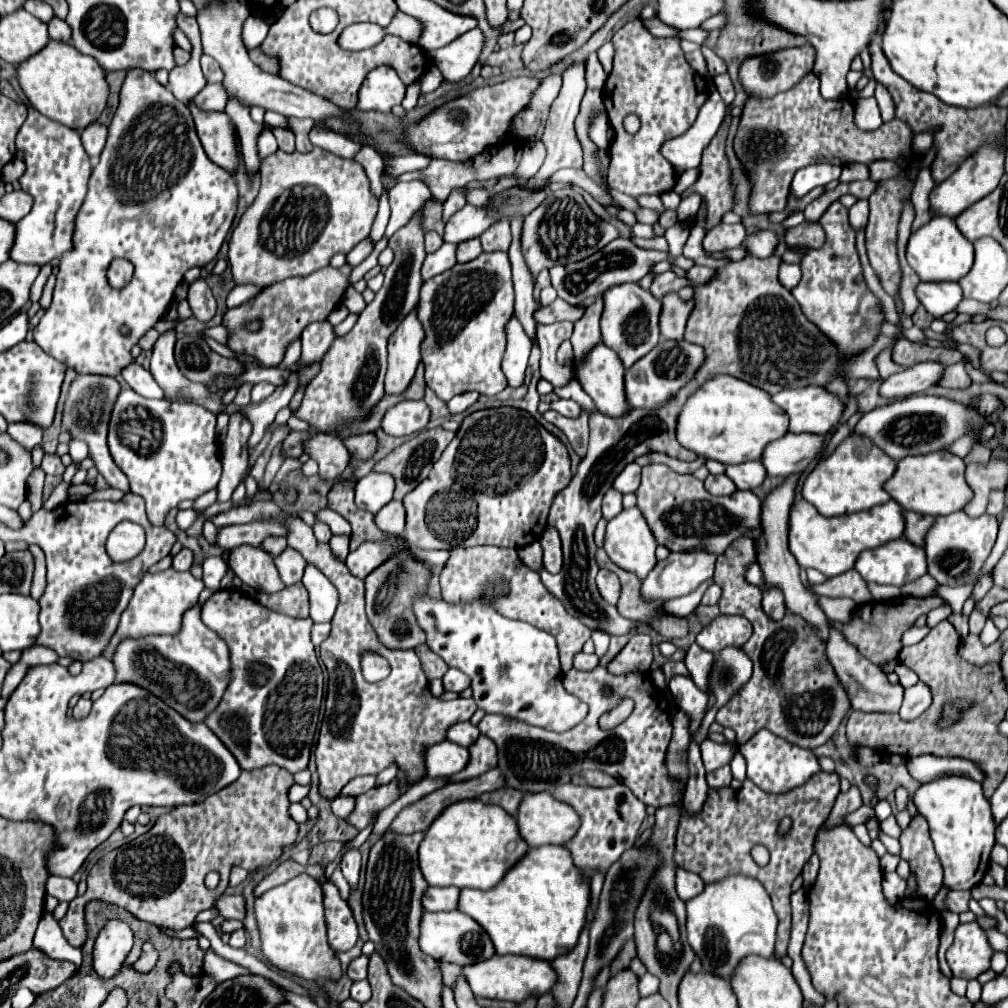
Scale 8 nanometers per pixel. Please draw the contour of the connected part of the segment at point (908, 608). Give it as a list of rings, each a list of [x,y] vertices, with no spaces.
[[[898,597],[898,599],[890,599],[890,601],[870,601],[862,607],[856,609],[854,617],[850,623],[842,625],[842,623],[834,623],[836,629],[840,629],[844,633],[844,637],[858,647],[858,651],[872,663],[882,665],[884,661],[896,659],[900,653],[900,637],[906,629],[912,627],[912,623],[920,617],[920,615],[928,615],[932,609],[942,607],[946,601],[940,597],[930,597],[930,599],[920,599],[920,597]]]

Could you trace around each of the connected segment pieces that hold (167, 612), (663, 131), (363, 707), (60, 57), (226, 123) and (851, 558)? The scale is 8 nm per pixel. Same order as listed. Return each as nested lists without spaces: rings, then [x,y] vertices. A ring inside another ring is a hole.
[[[170,567],[170,569],[154,573],[154,575],[146,573],[144,579],[134,589],[132,599],[120,617],[116,635],[112,635],[112,639],[108,641],[108,647],[104,649],[102,657],[112,661],[116,647],[124,639],[140,639],[144,635],[174,635],[176,631],[180,631],[184,611],[188,611],[188,607],[192,607],[198,601],[198,595],[202,589],[204,589],[204,583],[194,579],[190,571],[180,573]]]
[[[636,17],[632,21],[628,21],[622,29],[618,29],[612,37],[614,43],[614,67],[612,73],[608,75],[608,81],[604,85],[602,91],[602,99],[608,111],[608,119],[610,125],[614,129],[614,137],[610,141],[610,167],[608,167],[608,185],[616,191],[622,191],[626,195],[632,197],[640,197],[640,195],[660,195],[666,191],[672,191],[676,185],[676,169],[660,155],[660,145],[666,139],[678,137],[684,131],[688,131],[688,127],[692,127],[692,123],[696,121],[696,115],[700,111],[700,107],[706,101],[706,81],[692,71],[692,67],[688,67],[682,47],[680,47],[680,39],[658,39],[654,37],[642,23],[642,17]],[[628,101],[632,101],[632,111],[628,109]],[[628,113],[634,113],[642,127],[638,133],[630,135],[622,121],[628,117]]]
[[[298,515],[288,519],[286,541],[290,547],[300,551],[306,561],[314,563],[340,593],[330,637],[320,645],[320,657],[328,671],[326,711],[318,747],[314,751],[320,775],[320,793],[332,799],[356,775],[376,775],[392,761],[398,761],[398,767],[406,773],[404,779],[416,781],[424,771],[422,751],[442,741],[452,723],[468,721],[476,711],[474,699],[458,697],[452,701],[438,701],[428,693],[428,681],[418,655],[412,649],[390,651],[378,641],[364,611],[364,581],[352,577],[346,565],[332,557],[330,545],[318,543],[312,529]],[[366,649],[388,659],[392,673],[384,681],[364,681],[360,673],[360,655]]]
[[[50,41],[32,59],[18,65],[18,81],[24,89],[28,101],[48,119],[82,131],[84,127],[98,121],[100,113],[106,109],[110,95],[110,85],[106,81],[106,71],[96,63],[96,59],[82,55],[68,43]]]
[[[192,107],[194,125],[206,155],[226,171],[234,171],[238,165],[236,141],[234,141],[234,123],[222,113],[208,113]]]
[[[800,501],[790,511],[790,551],[802,569],[818,569],[826,577],[842,575],[852,569],[858,555],[866,549],[876,549],[888,541],[904,537],[902,507],[896,501],[888,501],[880,507],[872,507],[862,513],[850,513],[842,517],[822,517],[814,505]]]

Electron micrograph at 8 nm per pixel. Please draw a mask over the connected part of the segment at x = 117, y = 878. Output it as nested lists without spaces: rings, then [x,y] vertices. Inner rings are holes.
[[[268,765],[256,771],[242,771],[236,783],[210,795],[204,803],[180,805],[170,813],[160,815],[148,833],[106,853],[90,869],[86,893],[70,901],[68,911],[60,921],[66,941],[72,947],[84,945],[84,905],[92,899],[124,907],[134,917],[156,927],[190,927],[196,915],[214,907],[214,903],[222,917],[244,921],[246,899],[242,895],[222,895],[228,887],[230,869],[234,865],[248,871],[268,867],[284,853],[284,847],[296,843],[298,825],[288,813],[288,789],[292,785],[292,773]],[[210,871],[220,873],[216,889],[204,885],[204,877]]]

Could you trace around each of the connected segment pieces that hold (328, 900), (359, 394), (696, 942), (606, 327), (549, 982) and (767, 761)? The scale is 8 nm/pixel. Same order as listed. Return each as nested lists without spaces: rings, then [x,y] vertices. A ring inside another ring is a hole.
[[[330,881],[324,883],[324,911],[328,945],[336,953],[350,951],[358,943],[357,924],[348,902],[338,895],[338,889]]]
[[[422,211],[412,217],[396,235],[390,237],[388,247],[394,251],[394,261],[386,267],[386,279],[374,301],[360,313],[356,325],[344,337],[338,337],[328,355],[320,363],[318,375],[306,385],[302,405],[292,411],[298,419],[310,423],[310,429],[330,433],[346,443],[350,455],[358,461],[368,461],[378,449],[378,437],[374,431],[344,435],[342,431],[352,423],[362,423],[372,415],[372,409],[384,397],[384,373],[386,373],[386,345],[396,327],[404,321],[404,315],[418,305],[418,291],[422,285],[420,267],[426,257],[424,249],[424,225],[420,225]]]
[[[734,875],[706,885],[698,897],[686,903],[686,913],[688,943],[700,957],[706,973],[730,981],[744,957],[760,955],[768,959],[774,955],[778,917],[764,885],[752,877]]]
[[[624,283],[612,287],[604,293],[604,313],[602,313],[602,341],[608,345],[624,367],[632,367],[638,359],[642,359],[648,351],[658,345],[660,331],[658,331],[658,315],[660,315],[660,301],[652,297],[650,291],[638,287],[636,283]]]
[[[494,955],[482,963],[474,963],[464,967],[464,975],[476,997],[500,999],[500,1001],[516,1001],[522,1003],[532,995],[550,993],[558,981],[558,973],[554,971],[550,961],[528,959],[526,955]]]
[[[760,729],[748,743],[740,745],[740,753],[748,763],[748,779],[766,793],[786,793],[794,787],[804,785],[812,775],[816,775],[816,771],[822,769],[818,757],[812,751],[796,747],[794,743],[772,735],[768,729]]]

